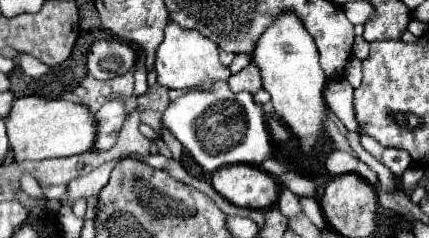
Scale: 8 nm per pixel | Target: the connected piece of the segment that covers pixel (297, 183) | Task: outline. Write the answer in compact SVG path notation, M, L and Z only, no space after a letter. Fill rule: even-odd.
M285 172L281 176L277 176L277 182L285 188L289 188L293 194L297 196L307 196L307 198L315 198L315 184L309 178L303 178L295 172Z

